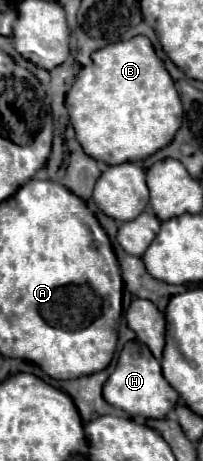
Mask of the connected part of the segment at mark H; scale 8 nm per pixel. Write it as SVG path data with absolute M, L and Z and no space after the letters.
M128 341L120 351L114 373L104 383L104 399L114 407L124 409L132 417L162 419L166 417L168 411L174 409L178 401L178 393L164 379L160 363L154 359L150 349L140 341Z

